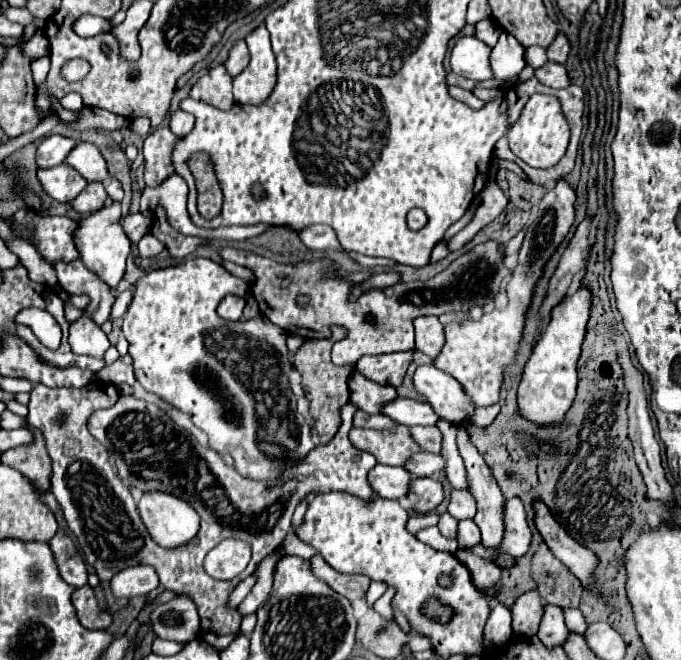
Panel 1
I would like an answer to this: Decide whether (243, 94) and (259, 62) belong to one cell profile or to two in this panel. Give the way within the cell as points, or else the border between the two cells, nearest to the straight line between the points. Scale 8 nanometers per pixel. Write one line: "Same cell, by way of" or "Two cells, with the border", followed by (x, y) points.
Same cell, by way of (250, 89)

